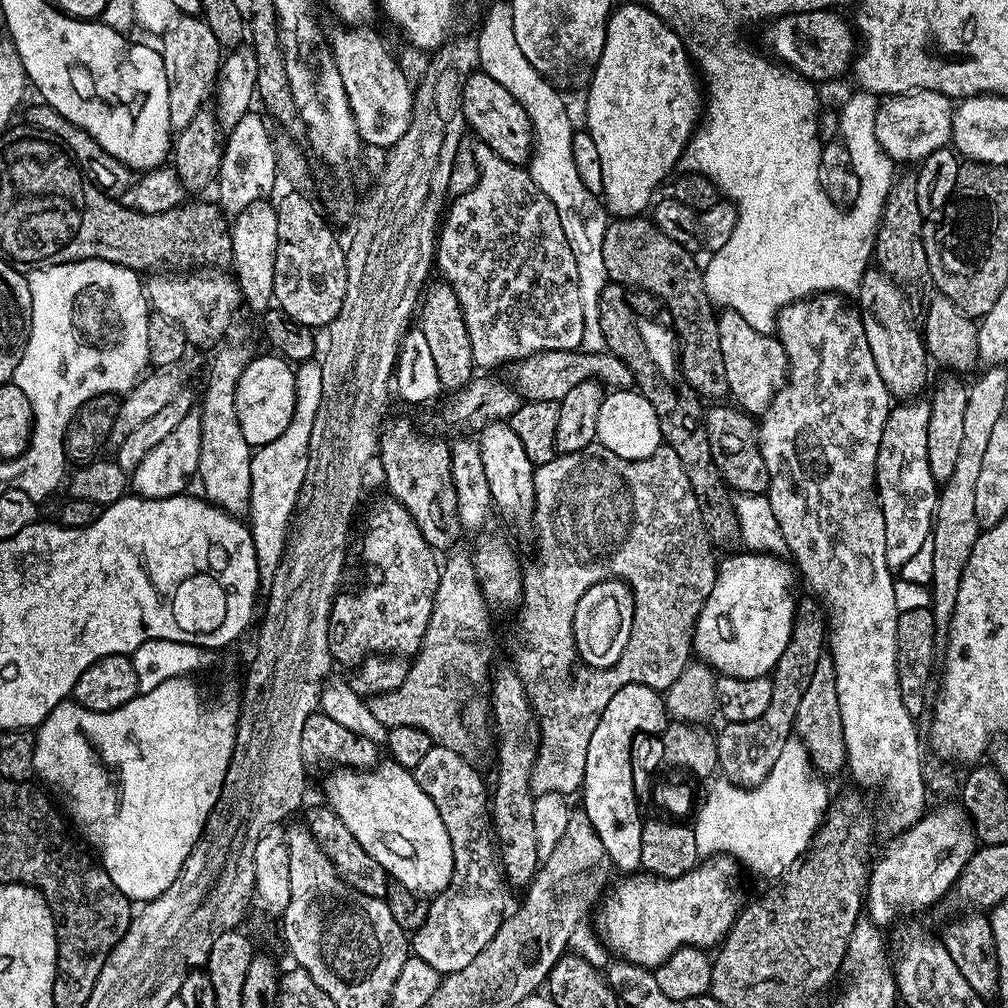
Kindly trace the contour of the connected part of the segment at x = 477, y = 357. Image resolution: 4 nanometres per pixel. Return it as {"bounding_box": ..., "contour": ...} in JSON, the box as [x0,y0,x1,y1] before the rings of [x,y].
{"bounding_box":[434,143,584,370],"contour":[[[477,143],[476,160],[480,163],[480,177],[476,180],[476,185],[469,192],[464,192],[456,200],[456,205],[452,208],[452,217],[448,221],[445,219],[438,228],[438,243],[434,249],[434,264],[446,283],[454,290],[461,312],[464,315],[466,330],[469,332],[470,346],[473,350],[473,365],[480,370],[496,370],[499,364],[507,365],[524,359],[524,357],[535,352],[545,352],[546,350],[562,350],[570,352],[579,349],[584,343],[584,319],[582,318],[582,298],[580,297],[580,287],[578,286],[578,266],[574,262],[574,254],[570,250],[570,242],[562,230],[562,222],[558,218],[558,210],[538,186],[527,171],[519,164],[506,162],[500,156],[496,156],[488,151],[485,144]]]}

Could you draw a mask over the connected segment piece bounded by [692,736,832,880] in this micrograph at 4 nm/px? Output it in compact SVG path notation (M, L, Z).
M791 736L776 764L772 766L767 777L755 787L743 788L735 786L725 778L713 786L706 800L702 800L697 807L692 820L695 830L696 853L702 858L711 858L717 855L732 857L739 865L744 865L752 872L778 880L788 872L790 866L811 847L816 834L827 817L832 798L828 788L815 768L812 767L811 756L799 737Z

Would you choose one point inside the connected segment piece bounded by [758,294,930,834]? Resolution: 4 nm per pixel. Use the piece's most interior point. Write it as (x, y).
(819, 438)

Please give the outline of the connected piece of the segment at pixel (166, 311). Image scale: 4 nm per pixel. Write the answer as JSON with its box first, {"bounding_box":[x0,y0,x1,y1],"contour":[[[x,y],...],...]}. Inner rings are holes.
{"bounding_box":[145,270,242,345],"contour":[[[200,270],[198,274],[188,276],[166,276],[156,272],[145,281],[145,295],[153,311],[162,317],[170,318],[179,324],[193,345],[208,344],[211,340],[227,337],[233,327],[232,315],[242,308],[240,287],[224,270]]]}

